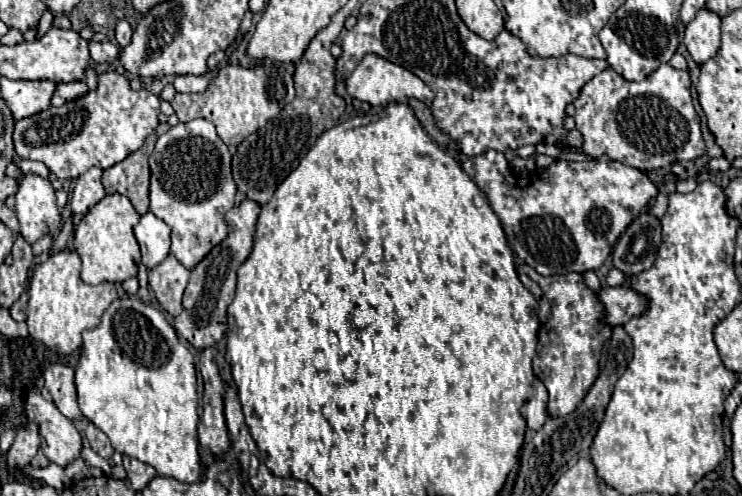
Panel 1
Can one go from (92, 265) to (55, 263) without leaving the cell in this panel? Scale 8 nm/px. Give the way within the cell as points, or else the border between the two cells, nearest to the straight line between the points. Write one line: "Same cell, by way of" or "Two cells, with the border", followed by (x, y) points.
Two cells, with the border (74, 250), (79, 255), (80, 258), (80, 277), (81, 280), (85, 282), (85, 284), (97, 285), (102, 284), (103, 282), (112, 282), (115, 284)

